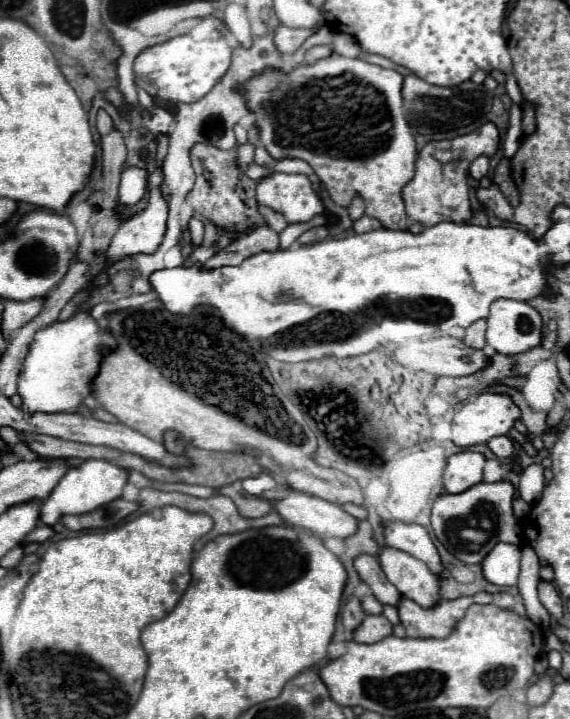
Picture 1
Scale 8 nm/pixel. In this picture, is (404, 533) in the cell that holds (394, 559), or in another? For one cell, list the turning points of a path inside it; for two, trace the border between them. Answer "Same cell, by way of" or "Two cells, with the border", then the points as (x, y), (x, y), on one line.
Two cells, with the border (384, 546), (404, 550), (407, 554), (411, 554), (411, 556), (425, 562), (433, 574), (440, 576)

